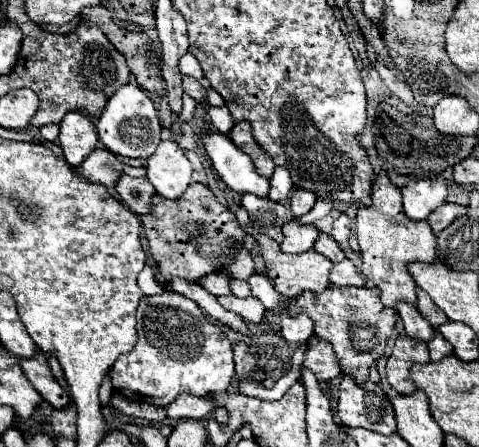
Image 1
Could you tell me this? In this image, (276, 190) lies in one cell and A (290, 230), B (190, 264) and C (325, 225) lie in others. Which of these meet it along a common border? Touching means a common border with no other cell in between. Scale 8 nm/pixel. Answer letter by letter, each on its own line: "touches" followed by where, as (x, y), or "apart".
A: apart
B: apart
C: apart

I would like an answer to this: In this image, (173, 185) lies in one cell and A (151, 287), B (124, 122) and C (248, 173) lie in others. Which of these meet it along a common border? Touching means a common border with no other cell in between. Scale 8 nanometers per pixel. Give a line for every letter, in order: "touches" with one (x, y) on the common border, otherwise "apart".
A: apart
B: touches (154, 151)
C: apart

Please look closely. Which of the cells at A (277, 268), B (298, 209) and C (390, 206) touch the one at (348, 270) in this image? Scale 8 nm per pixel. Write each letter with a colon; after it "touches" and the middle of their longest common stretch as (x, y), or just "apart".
A: touches (329, 274)
B: apart
C: touches (362, 275)

